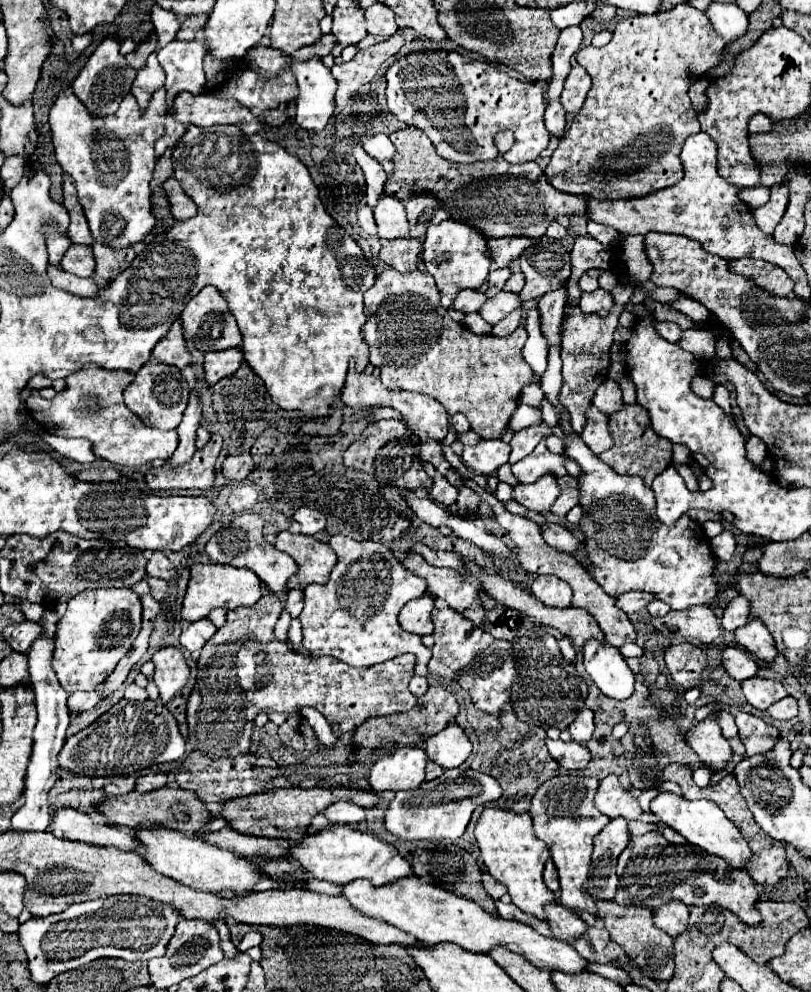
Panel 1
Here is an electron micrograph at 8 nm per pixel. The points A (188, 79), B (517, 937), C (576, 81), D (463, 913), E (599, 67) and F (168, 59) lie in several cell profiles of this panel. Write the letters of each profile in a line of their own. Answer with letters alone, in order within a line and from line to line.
A F
B D
C
E

